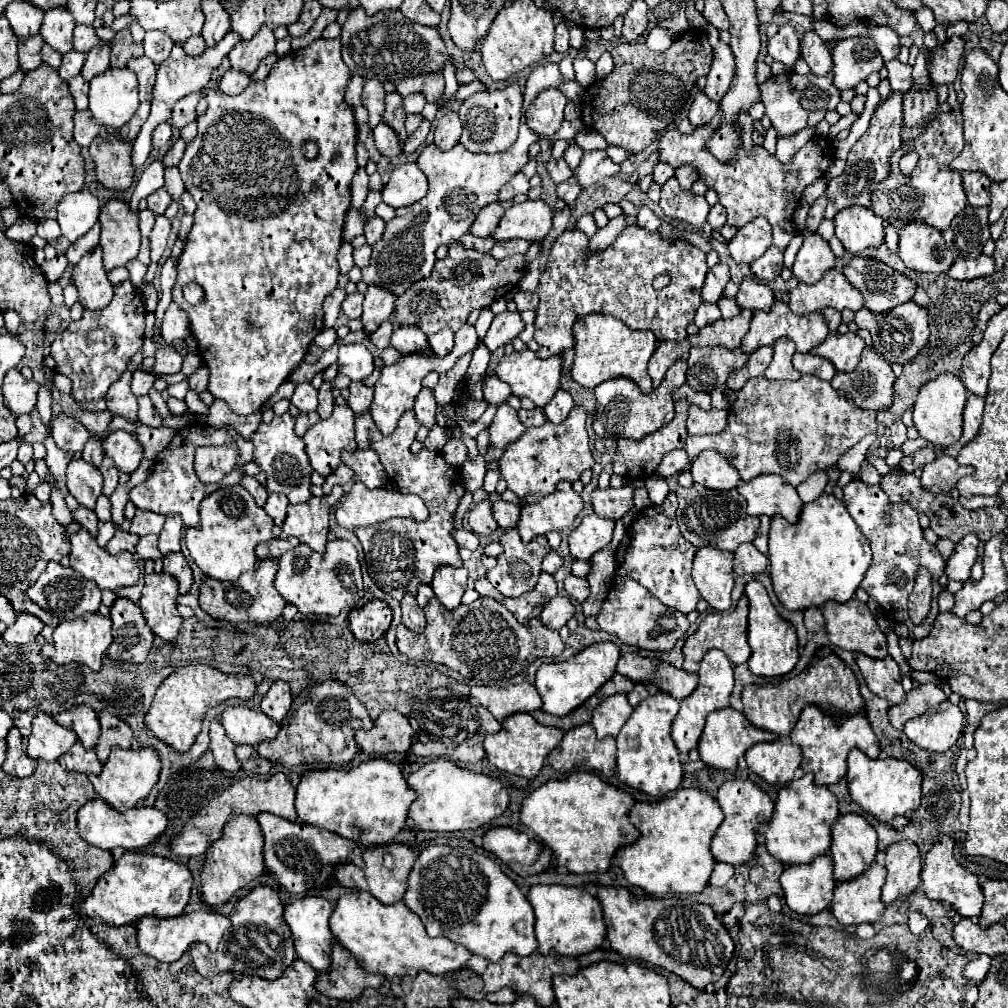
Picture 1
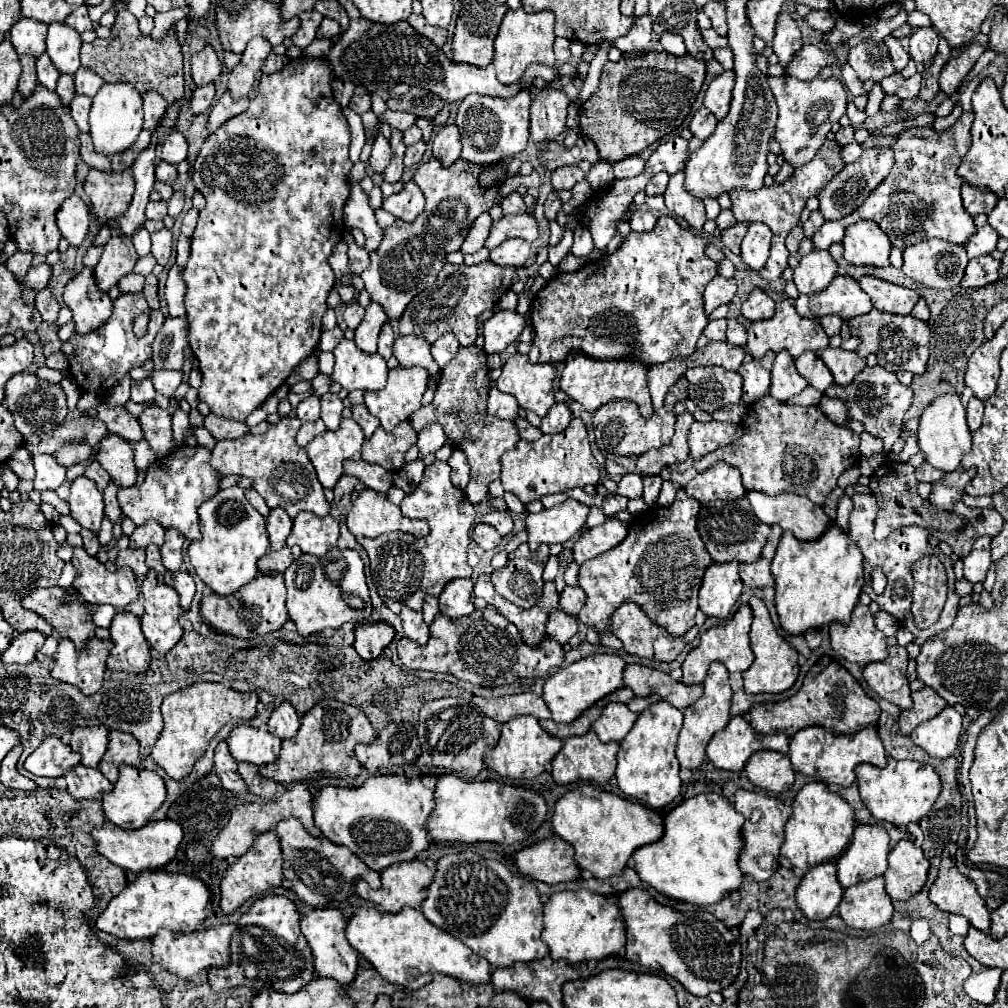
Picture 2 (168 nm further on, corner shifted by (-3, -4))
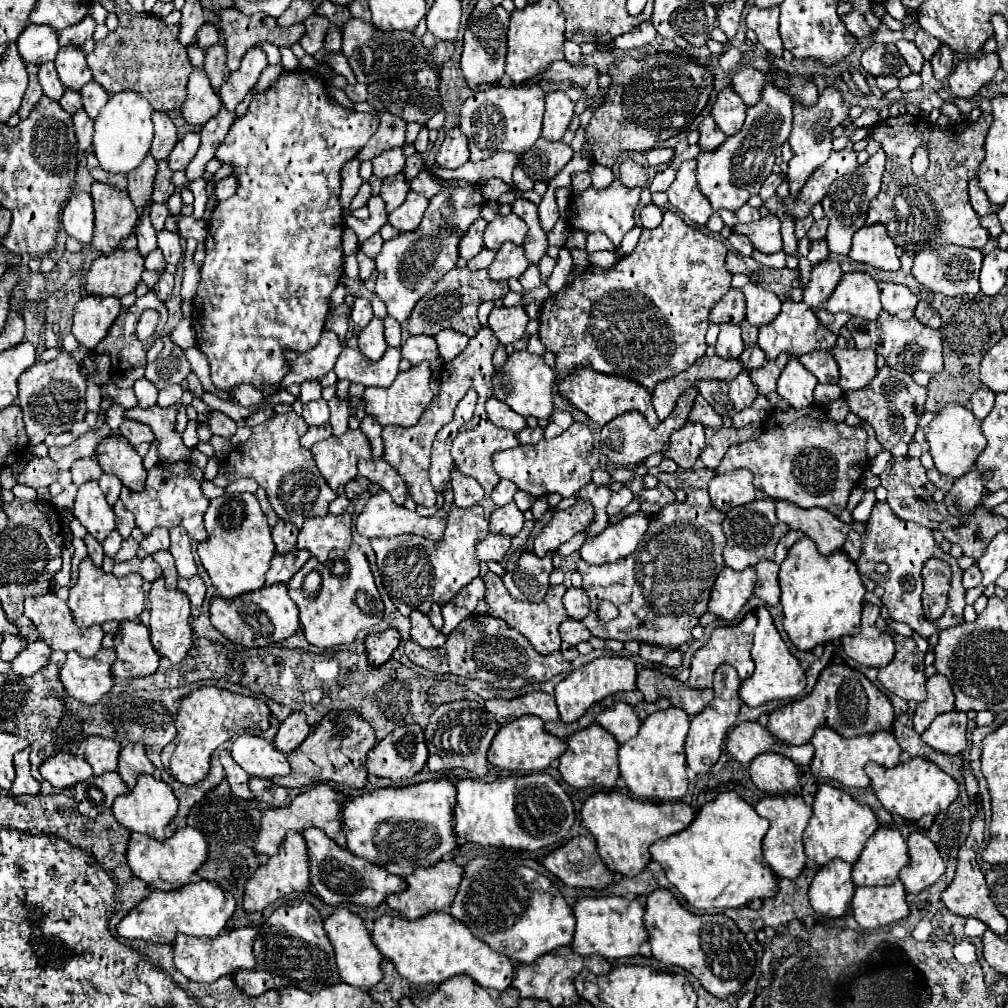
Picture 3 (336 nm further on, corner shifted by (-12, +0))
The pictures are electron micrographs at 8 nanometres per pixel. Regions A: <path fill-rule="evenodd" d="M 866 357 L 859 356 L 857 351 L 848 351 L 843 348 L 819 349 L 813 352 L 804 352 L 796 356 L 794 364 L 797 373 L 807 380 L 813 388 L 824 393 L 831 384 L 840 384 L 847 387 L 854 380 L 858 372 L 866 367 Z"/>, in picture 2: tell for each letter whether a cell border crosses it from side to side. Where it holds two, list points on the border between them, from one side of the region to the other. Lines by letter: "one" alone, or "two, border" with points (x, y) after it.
A: two, border (815, 353), (830, 371), (834, 382)

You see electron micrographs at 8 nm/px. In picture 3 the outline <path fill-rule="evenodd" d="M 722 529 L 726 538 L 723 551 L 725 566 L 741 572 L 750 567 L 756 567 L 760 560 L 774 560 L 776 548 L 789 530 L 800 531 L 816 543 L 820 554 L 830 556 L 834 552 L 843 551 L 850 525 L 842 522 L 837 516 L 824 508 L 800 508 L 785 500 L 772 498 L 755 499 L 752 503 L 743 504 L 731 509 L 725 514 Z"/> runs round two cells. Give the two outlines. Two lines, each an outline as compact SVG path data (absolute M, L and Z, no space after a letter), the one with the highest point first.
M768 497L755 499L752 503L731 509L725 514L722 529L727 541L723 551L725 566L741 572L746 568L756 567L760 560L773 561L777 544L788 533L790 527L779 520L776 514L776 500Z
M776 500L776 514L779 520L792 531L800 531L816 543L820 554L830 556L843 551L850 525L824 508L800 508L785 500Z

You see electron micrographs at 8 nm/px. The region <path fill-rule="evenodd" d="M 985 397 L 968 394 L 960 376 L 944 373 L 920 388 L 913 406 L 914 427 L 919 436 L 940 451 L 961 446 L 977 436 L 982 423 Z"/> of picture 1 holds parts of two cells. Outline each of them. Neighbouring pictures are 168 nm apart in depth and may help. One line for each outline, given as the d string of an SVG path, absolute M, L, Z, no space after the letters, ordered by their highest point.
M944 373L940 377L924 384L919 390L918 397L916 398L916 402L912 409L914 427L919 432L919 436L925 441L928 441L928 443L938 451L942 448L950 450L952 449L952 444L955 444L954 447L958 446L963 433L963 410L966 405L967 397L968 393L960 376L953 376L949 375L949 373Z
M968 394L966 405L963 410L963 433L958 446L970 442L977 436L982 423L985 397Z

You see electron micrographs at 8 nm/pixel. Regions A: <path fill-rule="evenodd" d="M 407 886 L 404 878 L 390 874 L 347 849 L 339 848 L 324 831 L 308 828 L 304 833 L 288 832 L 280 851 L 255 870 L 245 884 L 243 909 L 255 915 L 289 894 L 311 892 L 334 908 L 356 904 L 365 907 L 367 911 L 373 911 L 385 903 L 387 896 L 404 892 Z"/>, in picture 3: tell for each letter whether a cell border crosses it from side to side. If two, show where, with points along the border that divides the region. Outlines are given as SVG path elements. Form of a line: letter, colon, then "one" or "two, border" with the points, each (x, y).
A: two, border (302, 833), (301, 836), (307, 847), (309, 891)

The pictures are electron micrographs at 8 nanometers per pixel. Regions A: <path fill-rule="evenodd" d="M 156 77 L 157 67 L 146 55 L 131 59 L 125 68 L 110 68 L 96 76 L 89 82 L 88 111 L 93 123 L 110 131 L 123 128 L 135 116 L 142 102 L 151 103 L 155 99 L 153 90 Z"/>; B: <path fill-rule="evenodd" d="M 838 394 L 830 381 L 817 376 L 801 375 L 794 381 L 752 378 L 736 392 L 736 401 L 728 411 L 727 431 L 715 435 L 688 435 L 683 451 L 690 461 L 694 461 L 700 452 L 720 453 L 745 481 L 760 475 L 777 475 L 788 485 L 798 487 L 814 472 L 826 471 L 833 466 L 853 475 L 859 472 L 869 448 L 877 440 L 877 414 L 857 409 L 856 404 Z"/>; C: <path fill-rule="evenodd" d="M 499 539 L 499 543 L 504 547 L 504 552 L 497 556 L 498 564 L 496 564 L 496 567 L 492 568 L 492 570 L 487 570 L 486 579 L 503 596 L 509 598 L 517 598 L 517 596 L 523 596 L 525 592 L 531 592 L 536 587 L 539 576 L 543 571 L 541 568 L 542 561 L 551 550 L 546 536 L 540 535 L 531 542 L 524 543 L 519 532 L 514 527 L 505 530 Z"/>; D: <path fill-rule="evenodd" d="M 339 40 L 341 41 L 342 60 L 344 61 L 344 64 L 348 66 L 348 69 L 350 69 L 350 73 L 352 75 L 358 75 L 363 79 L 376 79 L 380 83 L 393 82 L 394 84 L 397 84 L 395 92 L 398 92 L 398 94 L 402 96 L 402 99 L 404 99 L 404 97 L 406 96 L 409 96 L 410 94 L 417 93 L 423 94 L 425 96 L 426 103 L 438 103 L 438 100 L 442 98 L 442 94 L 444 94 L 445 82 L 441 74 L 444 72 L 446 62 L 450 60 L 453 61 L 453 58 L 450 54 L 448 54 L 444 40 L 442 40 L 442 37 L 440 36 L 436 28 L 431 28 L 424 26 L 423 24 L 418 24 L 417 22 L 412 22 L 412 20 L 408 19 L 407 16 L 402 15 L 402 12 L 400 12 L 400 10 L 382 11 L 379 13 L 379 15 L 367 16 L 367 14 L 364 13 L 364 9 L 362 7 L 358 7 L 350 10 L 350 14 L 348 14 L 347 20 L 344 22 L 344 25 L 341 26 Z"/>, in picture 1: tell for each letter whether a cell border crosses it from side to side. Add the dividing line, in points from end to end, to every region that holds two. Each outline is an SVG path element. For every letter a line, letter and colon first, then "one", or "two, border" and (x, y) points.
A: two, border (127, 66), (135, 75), (140, 103)
B: two, border (876, 433), (870, 433), (862, 437), (837, 460), (836, 465)
C: one
D: two, border (440, 74), (412, 75), (402, 79), (397, 84)

